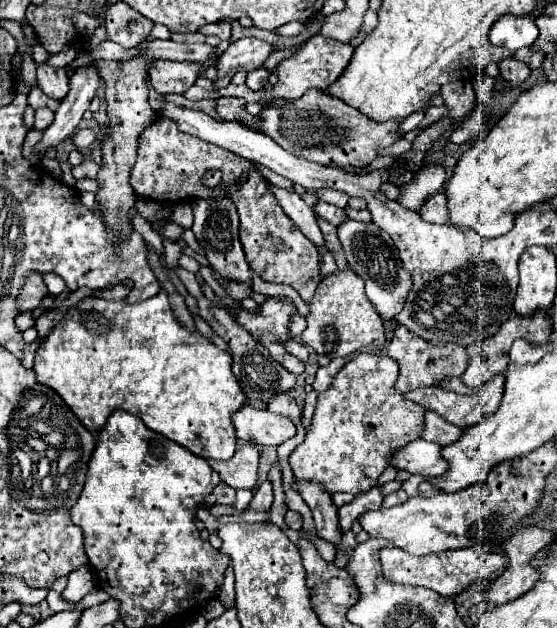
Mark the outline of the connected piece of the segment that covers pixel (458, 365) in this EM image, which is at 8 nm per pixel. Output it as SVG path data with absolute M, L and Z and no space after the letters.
M397 326L389 346L387 346L387 354L399 364L399 378L397 378L397 388L401 392L409 392L415 388L423 388L423 386L433 386L439 380L445 378L453 378L453 376L461 376L467 366L469 366L469 348L463 348L461 344L449 342L449 344L433 344L421 336L415 336L411 330L407 330L405 326Z

